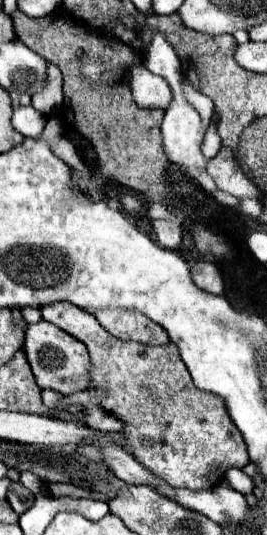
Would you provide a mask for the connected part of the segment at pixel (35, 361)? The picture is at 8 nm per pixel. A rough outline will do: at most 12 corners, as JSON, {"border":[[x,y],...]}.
{"border":[[49,321],[23,351],[41,389],[87,389],[87,347]]}

